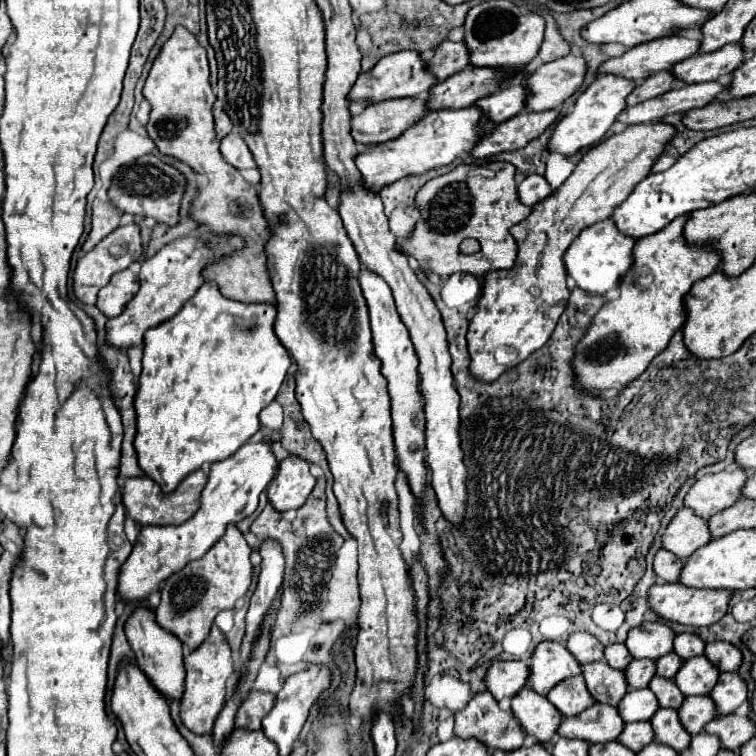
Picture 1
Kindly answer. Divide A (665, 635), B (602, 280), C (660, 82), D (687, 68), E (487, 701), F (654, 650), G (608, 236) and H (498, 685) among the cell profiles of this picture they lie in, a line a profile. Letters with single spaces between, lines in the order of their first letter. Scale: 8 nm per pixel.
A F
B G
C
D
E
H

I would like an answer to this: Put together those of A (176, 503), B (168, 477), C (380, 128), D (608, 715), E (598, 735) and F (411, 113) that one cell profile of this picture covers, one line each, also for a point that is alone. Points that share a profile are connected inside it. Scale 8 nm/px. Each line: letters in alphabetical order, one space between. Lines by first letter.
A
B
C F
D E

